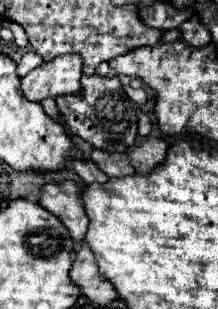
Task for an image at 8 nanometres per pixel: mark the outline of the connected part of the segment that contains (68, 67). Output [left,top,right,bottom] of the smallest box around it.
[22,54,82,102]

